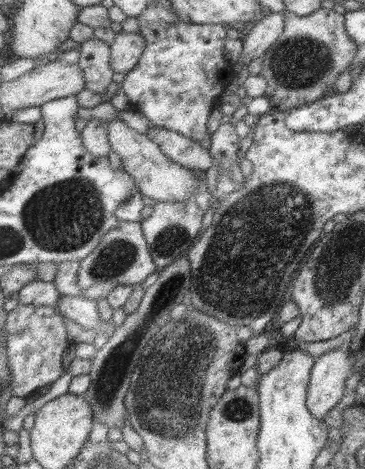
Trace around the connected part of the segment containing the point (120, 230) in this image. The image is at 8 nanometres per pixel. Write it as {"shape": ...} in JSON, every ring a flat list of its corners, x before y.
{"shape":[[117,220,117,224,101,237,98,245,78,263,80,267,76,278,79,295,95,302,97,297,106,297,117,285,141,284,148,275,158,271,138,221]]}

